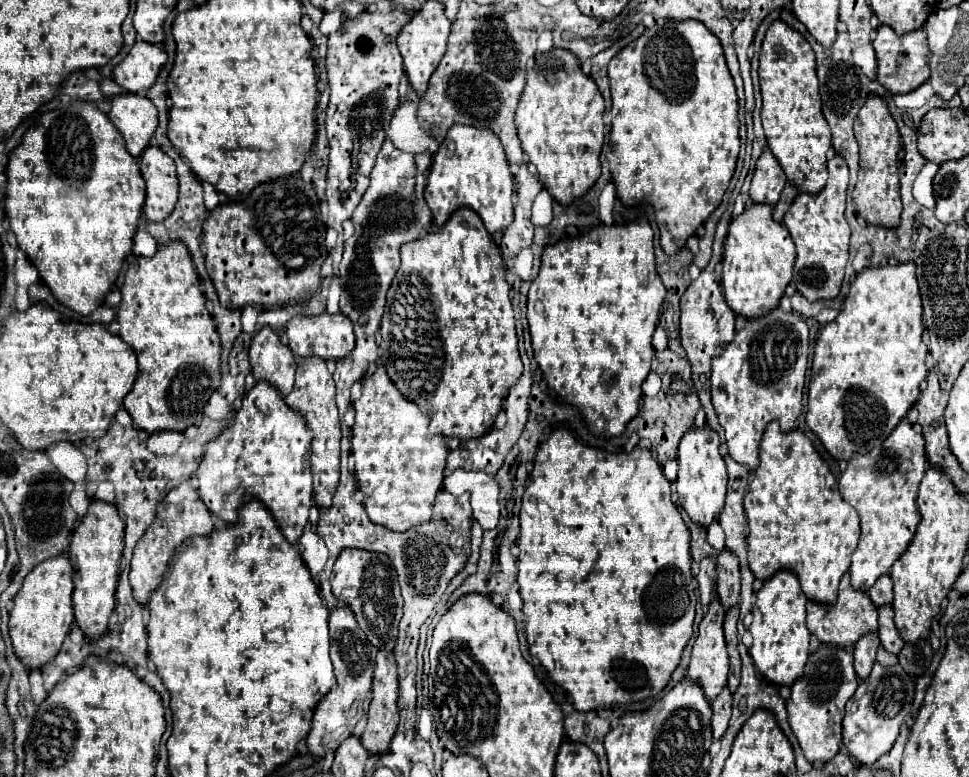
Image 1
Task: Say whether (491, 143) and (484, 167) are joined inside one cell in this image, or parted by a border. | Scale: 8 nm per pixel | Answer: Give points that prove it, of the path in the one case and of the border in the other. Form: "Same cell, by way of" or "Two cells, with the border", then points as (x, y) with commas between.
Same cell, by way of (485, 155)

